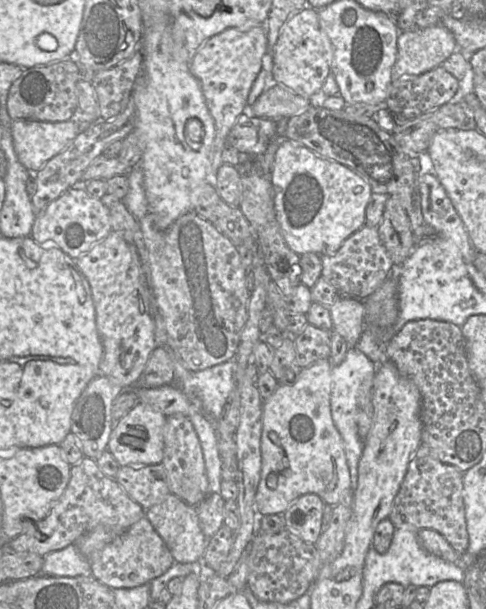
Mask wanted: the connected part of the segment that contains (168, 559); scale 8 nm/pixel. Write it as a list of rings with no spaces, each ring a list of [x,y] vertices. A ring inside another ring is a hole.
[[[142,517],[125,531],[117,533],[112,542],[90,559],[91,576],[110,589],[134,588],[150,583],[164,574],[175,562],[165,542],[146,517]]]

